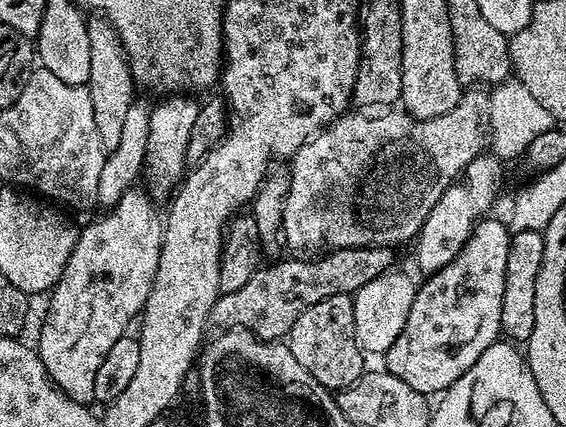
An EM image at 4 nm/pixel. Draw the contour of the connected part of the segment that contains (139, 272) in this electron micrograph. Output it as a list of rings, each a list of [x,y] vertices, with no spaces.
[[[129,189],[97,223],[79,232],[64,272],[55,287],[51,288],[52,308],[40,327],[38,354],[48,378],[65,395],[85,405],[93,402],[94,377],[106,353],[110,353],[110,345],[123,337],[129,330],[128,322],[143,312],[158,269],[160,247],[164,243],[162,215],[156,212],[157,204],[151,194],[136,190]]]

